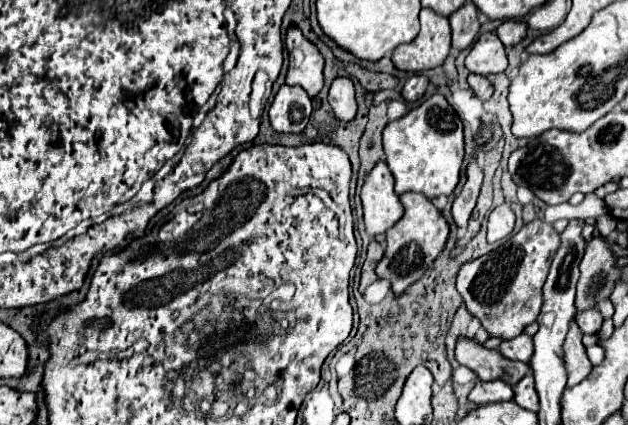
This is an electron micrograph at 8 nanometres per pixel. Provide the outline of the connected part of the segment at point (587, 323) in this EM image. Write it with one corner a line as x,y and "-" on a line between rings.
588,309
588,311
584,311
584,313
580,313
580,315
576,317
578,327
580,327
582,333
586,333
586,335
598,333
600,327
602,327
602,321
604,321
604,319
602,319
602,315
600,315
598,309

